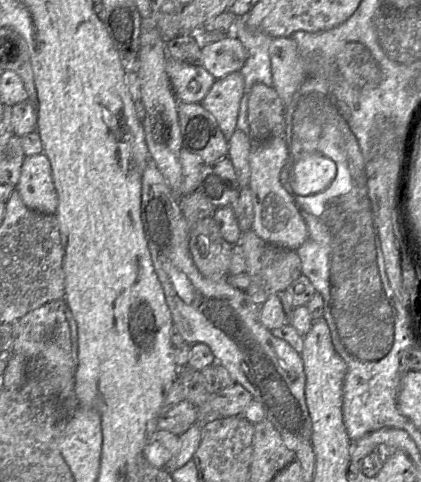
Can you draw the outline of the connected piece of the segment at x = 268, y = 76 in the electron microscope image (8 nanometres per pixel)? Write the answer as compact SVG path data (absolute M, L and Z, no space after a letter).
M236 17L235 36L243 43L248 58L240 70L244 78L244 94L241 99L237 129L245 133L250 132L248 121L248 99L251 88L256 83L273 87L273 74L269 47L273 37L260 31L250 29L246 17Z

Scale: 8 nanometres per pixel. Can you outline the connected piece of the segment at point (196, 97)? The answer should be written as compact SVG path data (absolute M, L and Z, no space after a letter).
M166 59L166 73L178 102L202 103L216 78L201 64Z

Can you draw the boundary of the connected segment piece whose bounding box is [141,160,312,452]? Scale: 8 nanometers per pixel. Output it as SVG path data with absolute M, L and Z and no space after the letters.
M150 160L142 175L141 220L153 266L163 287L173 325L185 342L191 345L204 343L209 346L216 362L226 368L235 383L242 385L262 406L266 419L278 431L287 448L296 452L301 445L310 443L312 422L305 398L306 376L300 354L285 340L274 336L262 324L261 305L254 303L246 292L229 284L226 278L212 280L199 272L189 250L192 224L184 216L178 196L153 160Z

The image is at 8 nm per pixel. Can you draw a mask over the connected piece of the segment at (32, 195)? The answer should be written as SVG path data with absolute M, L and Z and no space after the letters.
M44 153L25 157L16 189L28 208L45 214L55 214L58 196L51 165Z

